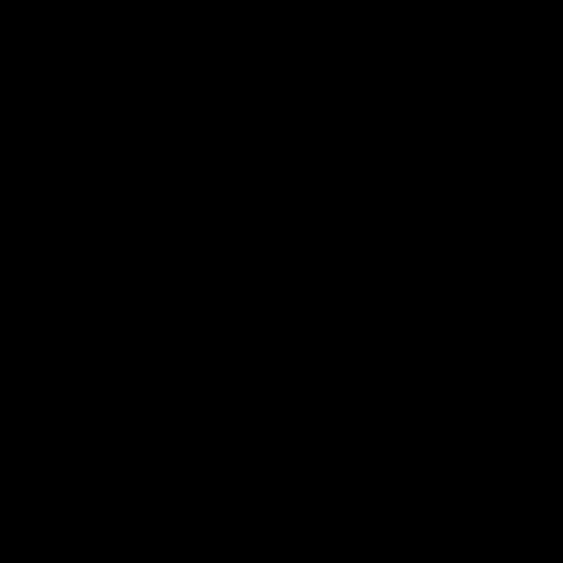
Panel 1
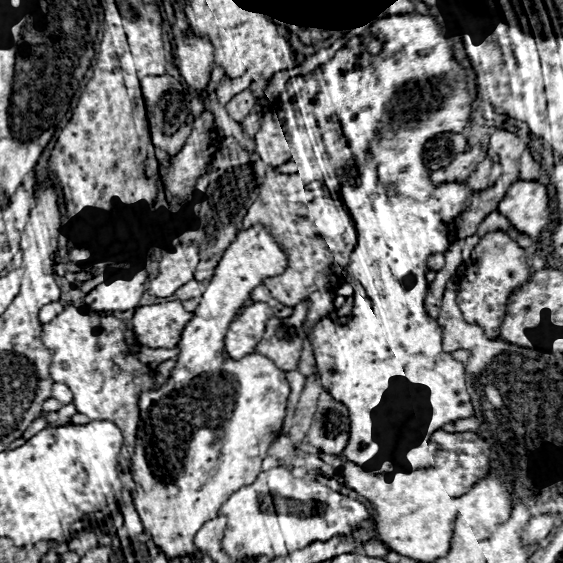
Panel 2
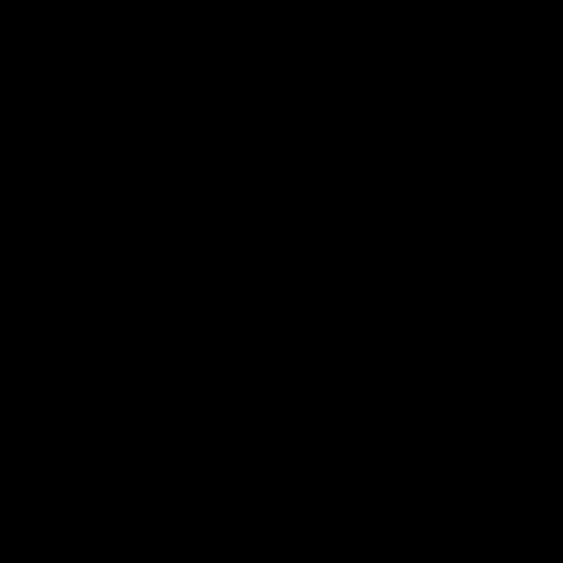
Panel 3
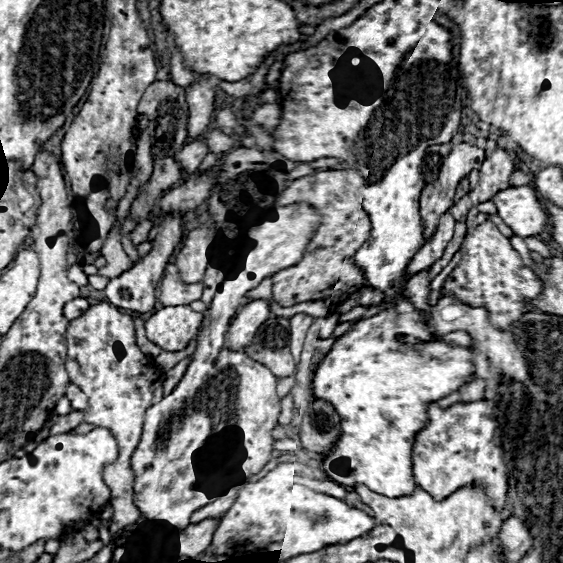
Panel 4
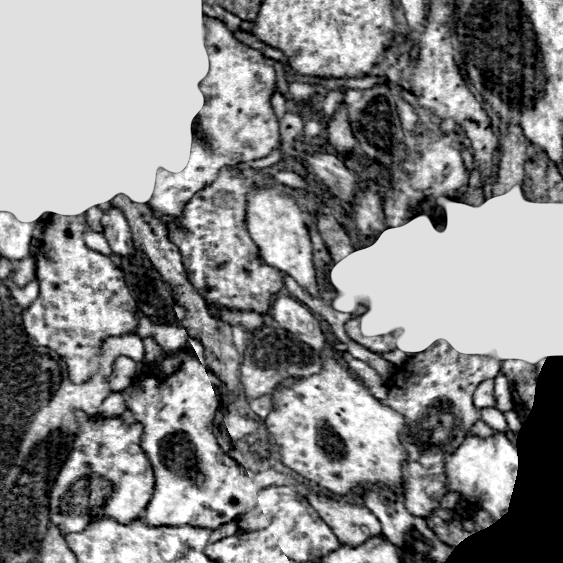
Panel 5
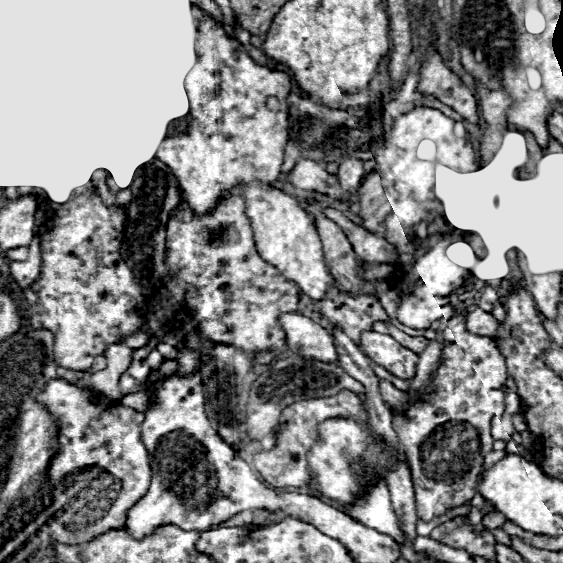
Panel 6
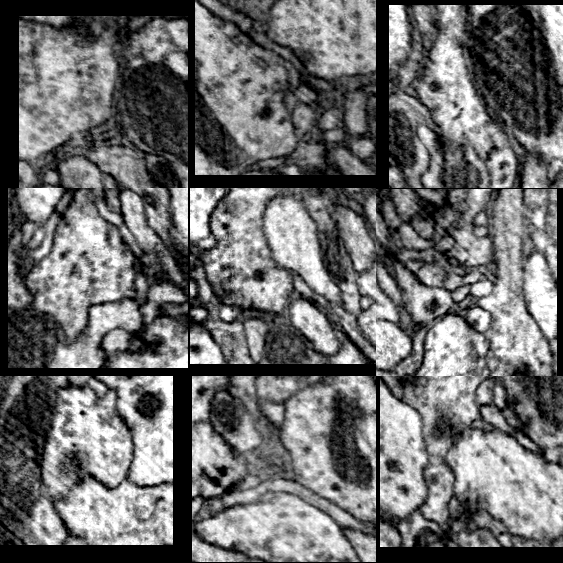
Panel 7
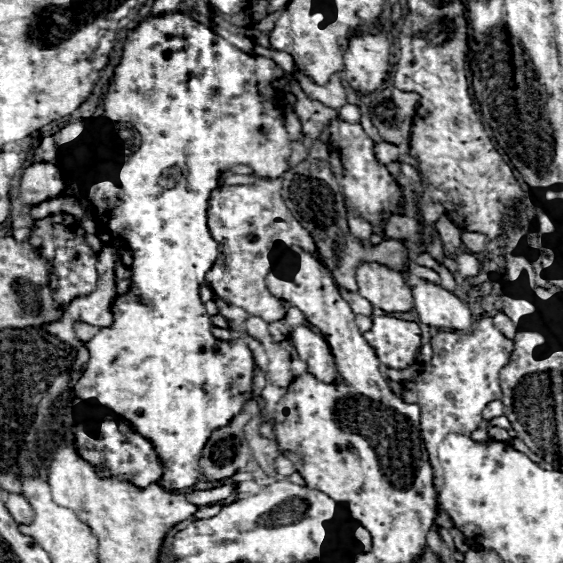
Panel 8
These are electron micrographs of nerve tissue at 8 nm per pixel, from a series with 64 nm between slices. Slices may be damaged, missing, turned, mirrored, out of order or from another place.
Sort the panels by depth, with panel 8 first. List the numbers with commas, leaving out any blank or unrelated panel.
8, 2, 4, 7, 5, 6

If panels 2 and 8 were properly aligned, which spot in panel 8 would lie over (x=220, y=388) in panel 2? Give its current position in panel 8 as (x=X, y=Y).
(x=342, y=404)

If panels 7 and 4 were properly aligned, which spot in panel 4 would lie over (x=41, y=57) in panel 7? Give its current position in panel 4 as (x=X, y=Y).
(x=540, y=47)

